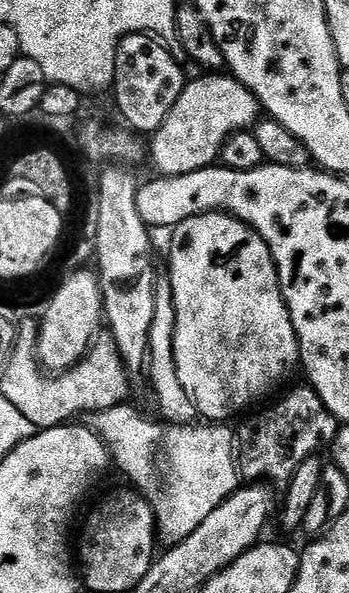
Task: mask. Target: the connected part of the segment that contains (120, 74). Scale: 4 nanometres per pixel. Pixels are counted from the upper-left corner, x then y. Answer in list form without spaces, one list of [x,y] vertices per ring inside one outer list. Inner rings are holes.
[[[130,34],[121,40],[115,61],[113,95],[132,131],[154,136],[165,123],[170,109],[177,104],[185,85],[183,70],[176,55],[150,34]]]

